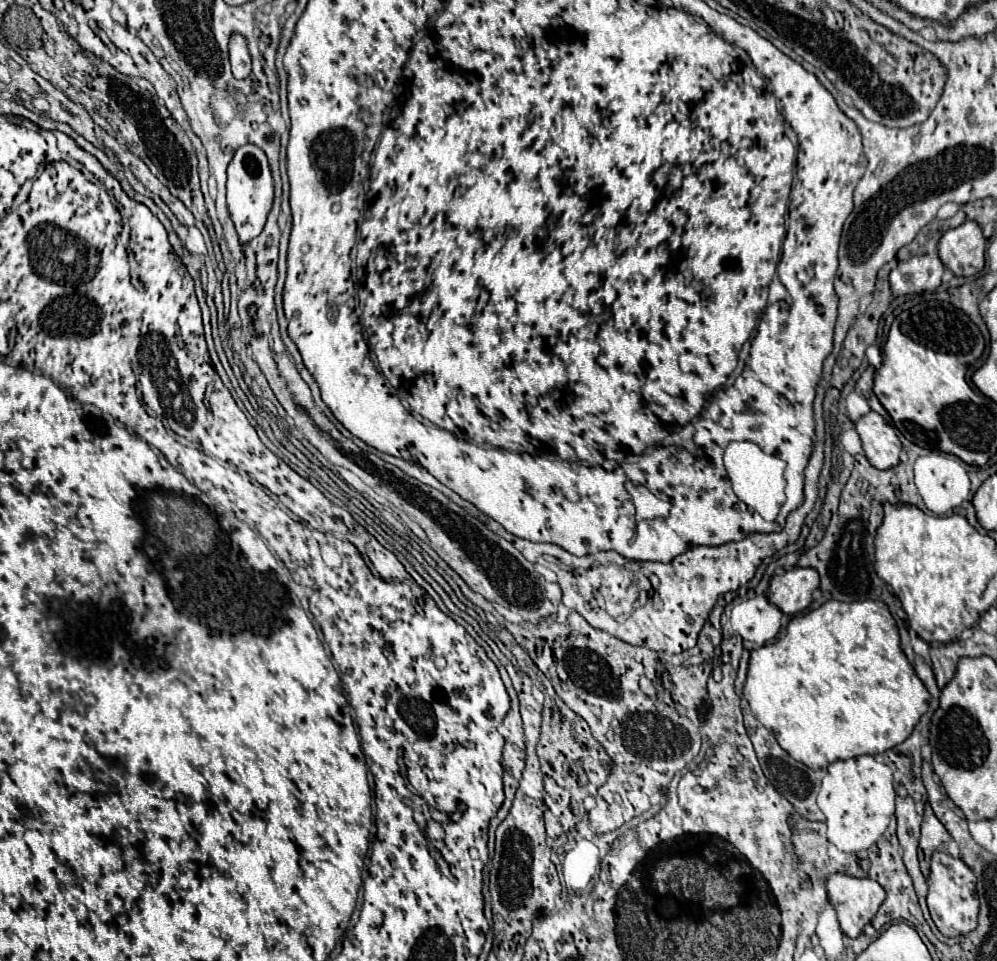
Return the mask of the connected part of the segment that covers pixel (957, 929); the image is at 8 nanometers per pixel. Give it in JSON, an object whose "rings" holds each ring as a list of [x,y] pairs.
{"rings":[[[936,851],[930,859],[930,873],[928,873],[928,909],[932,921],[946,937],[958,937],[970,933],[978,923],[978,899],[974,897],[976,891],[976,875],[974,871],[962,861],[948,853]]]}

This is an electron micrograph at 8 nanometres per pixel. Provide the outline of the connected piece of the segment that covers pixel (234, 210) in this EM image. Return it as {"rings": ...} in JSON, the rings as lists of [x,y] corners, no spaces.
{"rings":[[[246,143],[240,149],[236,149],[226,173],[228,173],[228,181],[226,181],[228,213],[232,217],[240,243],[250,243],[254,237],[262,233],[274,199],[273,178],[266,153],[260,147]]]}

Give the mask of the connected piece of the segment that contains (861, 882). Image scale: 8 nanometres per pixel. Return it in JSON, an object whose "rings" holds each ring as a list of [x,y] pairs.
{"rings":[[[832,875],[826,883],[828,899],[836,909],[838,923],[844,935],[858,937],[884,901],[884,889],[872,879],[858,879],[850,875]]]}

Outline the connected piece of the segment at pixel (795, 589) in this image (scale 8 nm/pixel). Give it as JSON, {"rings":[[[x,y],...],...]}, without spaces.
{"rings":[[[794,567],[784,575],[776,575],[768,587],[768,601],[782,613],[794,615],[812,603],[812,593],[818,589],[820,577],[812,567]]]}

